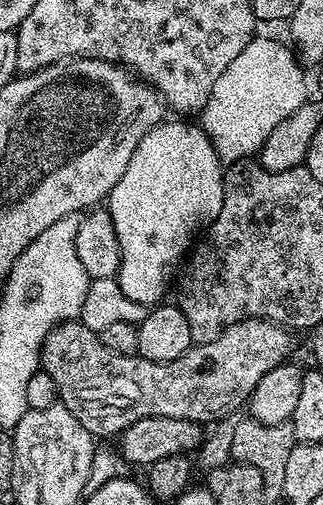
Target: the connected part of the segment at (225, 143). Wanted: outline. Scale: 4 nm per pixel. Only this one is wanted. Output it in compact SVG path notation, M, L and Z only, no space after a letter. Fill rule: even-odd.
M252 39L232 58L232 66L216 78L216 86L212 86L212 94L200 113L200 126L223 162L247 159L250 148L261 149L282 117L294 112L307 99L303 65L287 48L270 40Z

